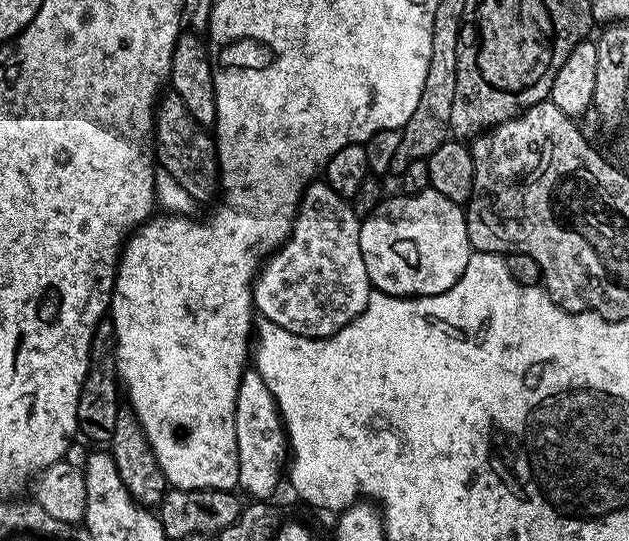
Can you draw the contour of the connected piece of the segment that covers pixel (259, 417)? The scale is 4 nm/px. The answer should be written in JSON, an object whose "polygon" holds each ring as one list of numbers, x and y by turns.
{"polygon":[[246,368,241,376,241,390,237,396,235,411,235,439,239,451,239,485,253,499,269,499,287,473,287,462,291,457,289,439,285,435,285,422,277,409,267,383,257,374,256,368]]}

